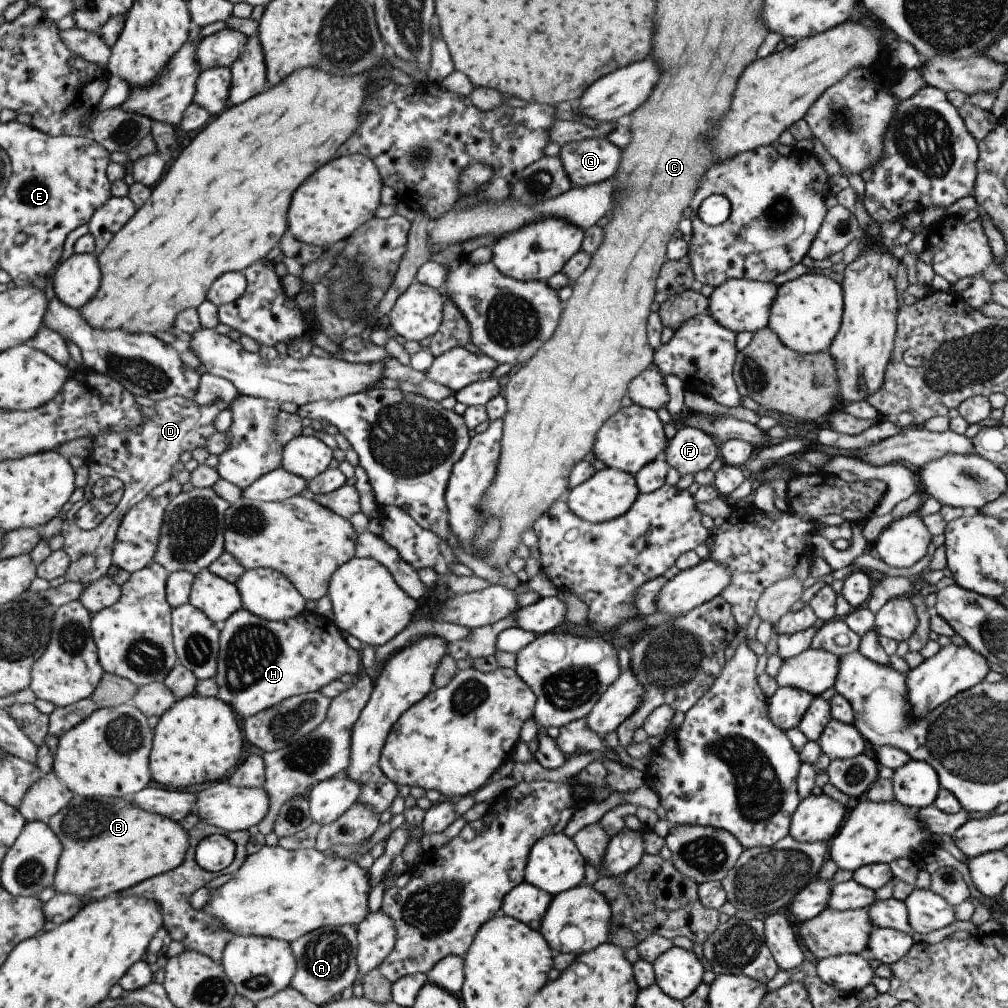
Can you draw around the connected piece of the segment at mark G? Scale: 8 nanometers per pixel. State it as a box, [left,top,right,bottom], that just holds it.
[558,138,621,188]

